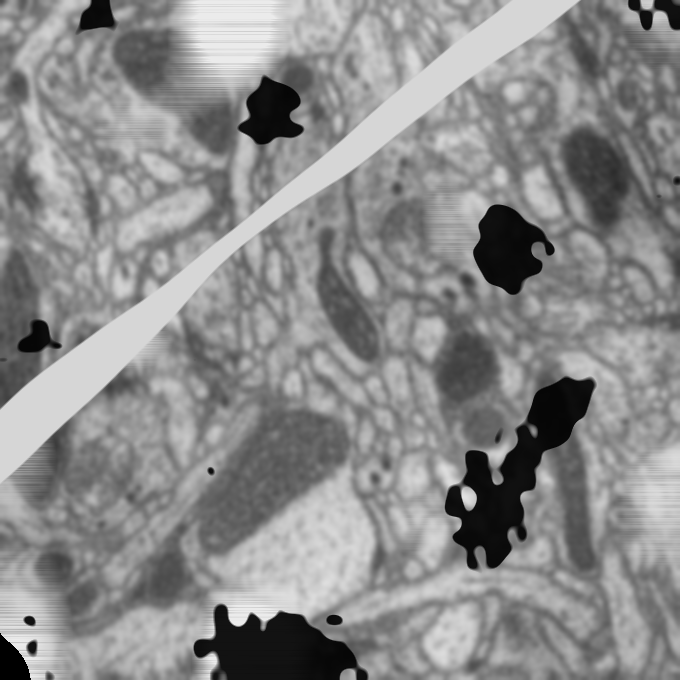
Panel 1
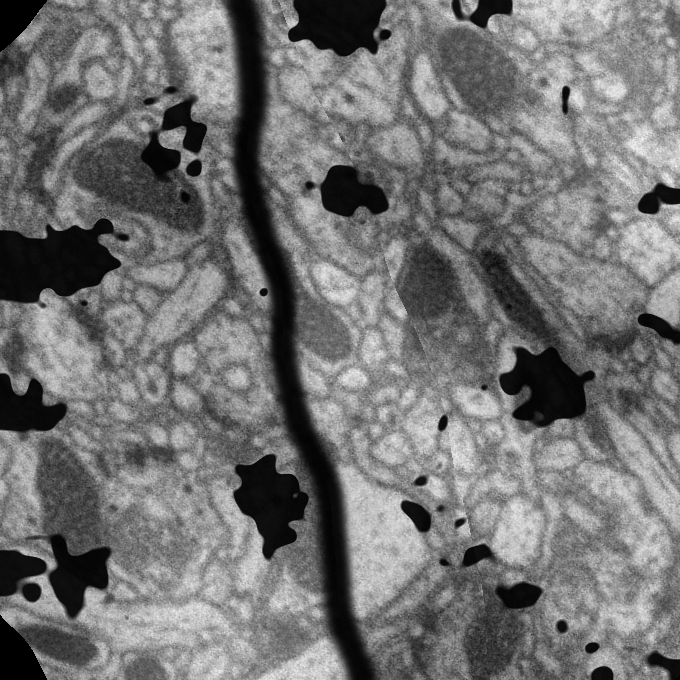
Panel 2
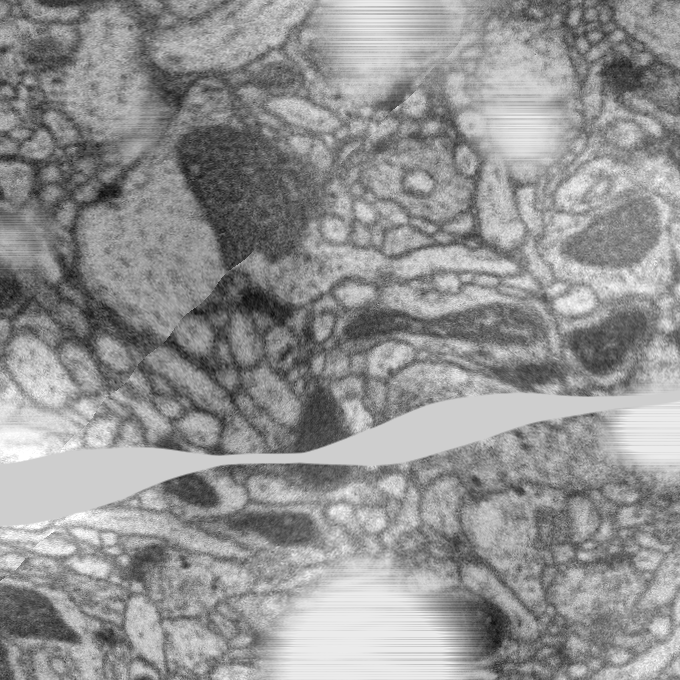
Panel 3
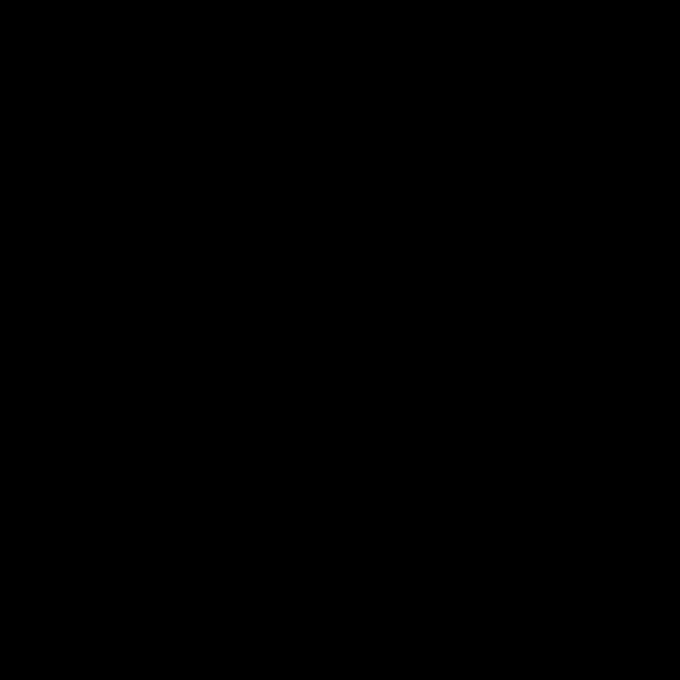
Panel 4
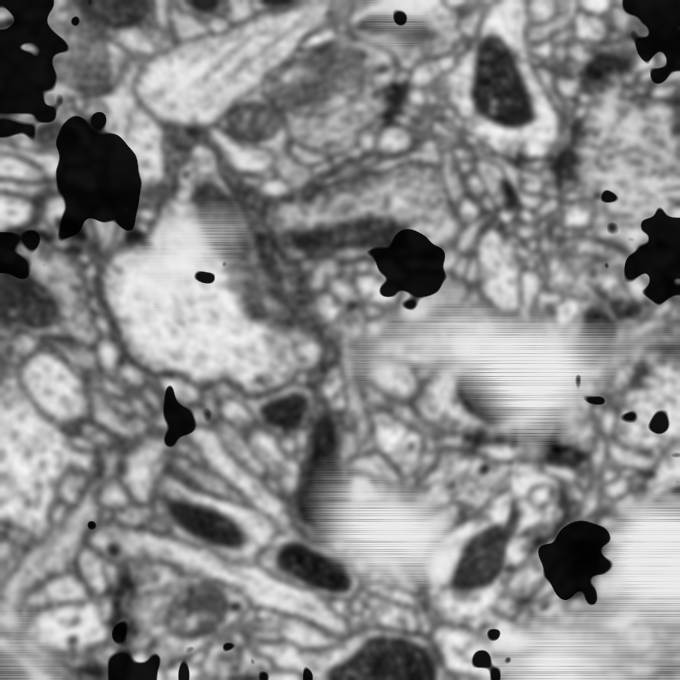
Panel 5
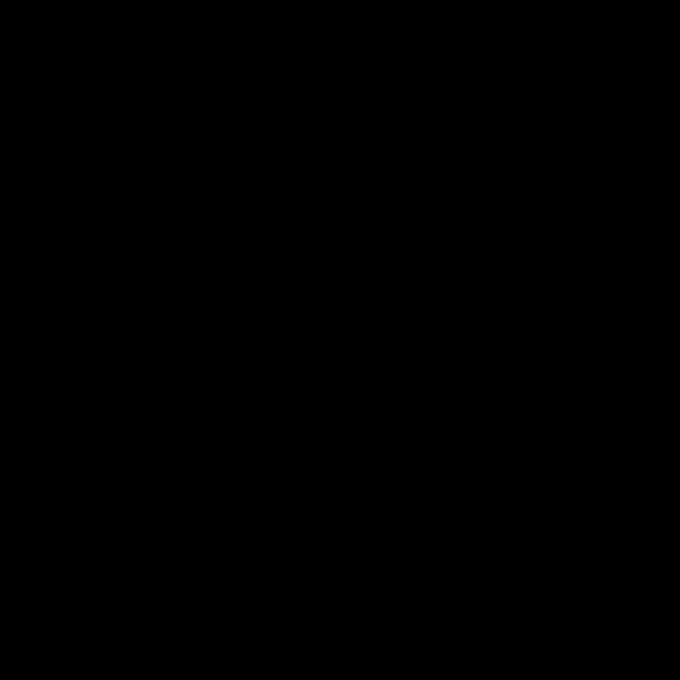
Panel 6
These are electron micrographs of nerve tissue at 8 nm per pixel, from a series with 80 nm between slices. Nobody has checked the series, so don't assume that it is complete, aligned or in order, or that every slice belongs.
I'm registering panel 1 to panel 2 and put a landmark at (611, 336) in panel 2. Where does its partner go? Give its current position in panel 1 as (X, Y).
(627, 458)

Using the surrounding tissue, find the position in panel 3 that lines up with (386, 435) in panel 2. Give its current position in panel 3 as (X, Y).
(260, 323)

